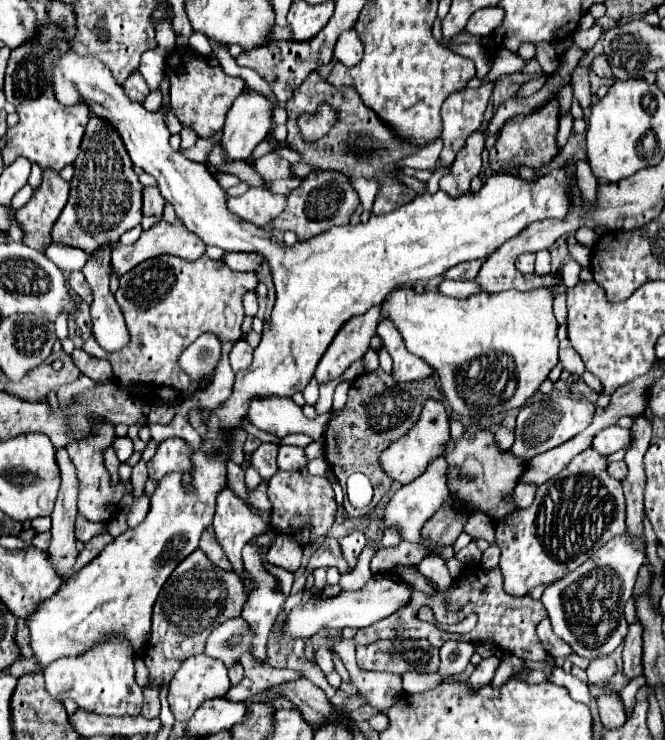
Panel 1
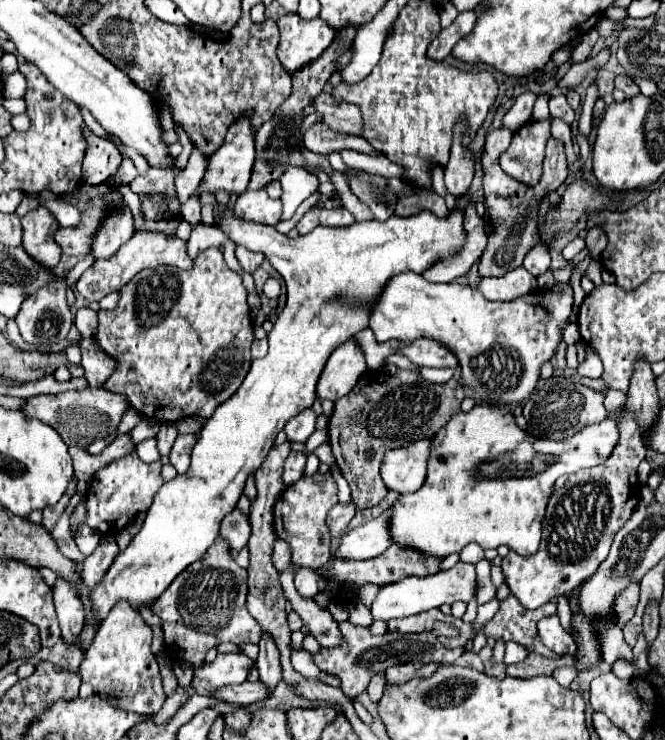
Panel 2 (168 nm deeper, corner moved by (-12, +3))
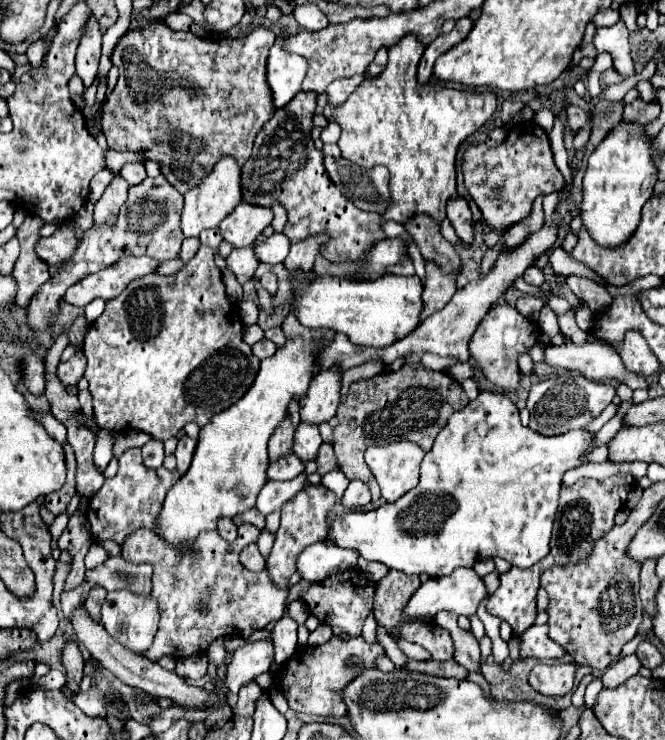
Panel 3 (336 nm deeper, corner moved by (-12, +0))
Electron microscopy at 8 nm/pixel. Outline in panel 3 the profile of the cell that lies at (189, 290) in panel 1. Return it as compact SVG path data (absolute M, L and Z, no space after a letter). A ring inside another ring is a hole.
M200 246L196 256L178 274L142 276L132 280L120 296L108 300L102 316L88 330L84 354L88 358L84 376L94 398L98 426L114 432L136 428L158 440L176 436L186 422L208 424L216 412L230 408L230 404L246 394L260 366L260 360L242 340L238 308L228 298L222 272L214 264L214 254L208 246Z

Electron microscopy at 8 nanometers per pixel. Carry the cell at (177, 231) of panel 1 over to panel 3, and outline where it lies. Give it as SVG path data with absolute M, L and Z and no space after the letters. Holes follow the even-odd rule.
M124 256L112 266L94 272L68 288L64 300L74 306L86 306L94 298L116 298L132 280L158 270L158 260L150 256Z

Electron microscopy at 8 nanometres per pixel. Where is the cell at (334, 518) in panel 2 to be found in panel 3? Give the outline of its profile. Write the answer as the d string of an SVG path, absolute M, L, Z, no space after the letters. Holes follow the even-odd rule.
M360 480L356 482L350 482L344 496L342 496L342 506L346 510L360 510L364 504L370 502L370 492L368 492L368 486Z

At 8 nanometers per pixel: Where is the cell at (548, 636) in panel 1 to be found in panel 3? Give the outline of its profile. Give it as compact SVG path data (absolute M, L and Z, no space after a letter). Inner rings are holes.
M548 624L530 626L526 632L522 632L520 640L522 640L522 650L520 650L522 658L532 656L538 660L546 660L546 658L562 658L566 654L566 650L560 644L550 640Z

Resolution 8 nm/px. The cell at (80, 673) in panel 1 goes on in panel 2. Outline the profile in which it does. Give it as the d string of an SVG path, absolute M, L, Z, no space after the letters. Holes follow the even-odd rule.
M120 601L110 609L94 637L94 643L86 651L86 659L80 665L82 681L88 681L102 699L118 709L140 715L156 715L164 705L166 695L162 691L162 677L150 651L150 643L150 625L142 619L138 609L132 609L128 601Z

